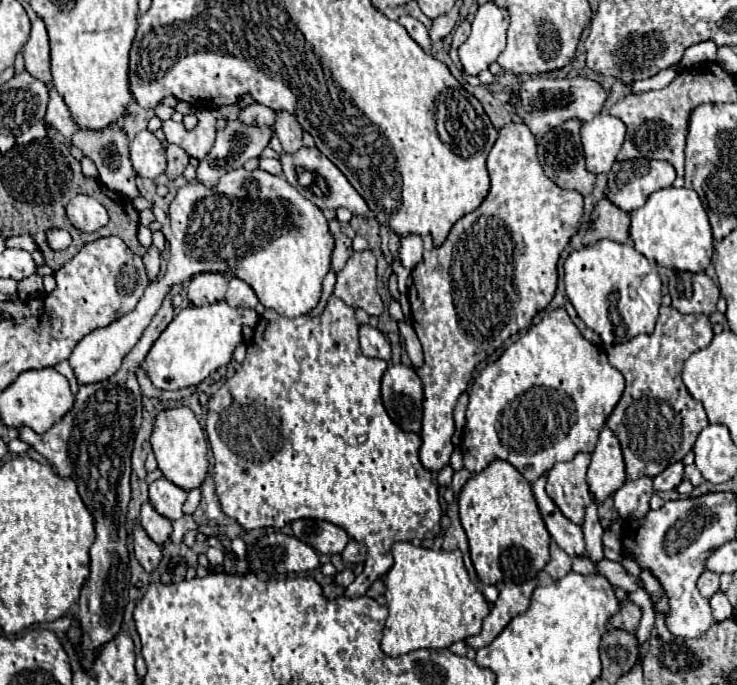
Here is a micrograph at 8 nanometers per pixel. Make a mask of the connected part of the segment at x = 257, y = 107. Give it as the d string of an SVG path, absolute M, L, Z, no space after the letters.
M250 104L248 108L244 108L240 112L240 122L244 124L254 124L254 126L268 126L268 128L274 128L274 120L276 120L276 112L270 110L268 106L264 104Z

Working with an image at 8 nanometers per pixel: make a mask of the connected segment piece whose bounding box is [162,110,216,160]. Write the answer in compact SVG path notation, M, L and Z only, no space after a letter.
M202 110L200 122L194 130L186 130L182 122L174 122L174 120L166 120L162 130L164 130L168 142L182 146L190 158L202 160L214 146L216 118L212 116L210 110Z

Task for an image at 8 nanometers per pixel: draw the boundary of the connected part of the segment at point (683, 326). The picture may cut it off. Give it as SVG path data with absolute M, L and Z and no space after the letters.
M662 306L654 334L640 334L608 350L610 364L618 368L626 380L626 390L606 420L606 426L620 442L626 480L636 480L644 474L654 478L670 464L680 462L692 450L702 428L708 426L704 408L688 394L688 390L684 390L680 374L686 358L692 352L706 348L712 336L708 316L686 316L672 306Z

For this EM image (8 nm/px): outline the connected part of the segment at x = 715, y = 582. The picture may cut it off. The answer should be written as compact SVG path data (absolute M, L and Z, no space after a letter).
M704 570L704 574L700 576L698 580L698 590L704 598L710 598L712 594L716 594L720 588L720 580L718 580L718 574L712 574L710 570Z

